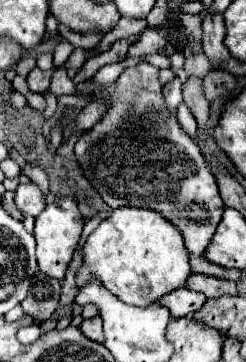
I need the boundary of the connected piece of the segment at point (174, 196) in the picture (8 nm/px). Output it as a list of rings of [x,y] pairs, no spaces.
[[[137,64],[125,68],[125,74],[121,74],[113,84],[107,86],[95,84],[93,80],[85,80],[77,86],[77,94],[93,96],[93,100],[107,102],[105,116],[91,130],[83,132],[75,142],[75,156],[83,170],[83,176],[99,192],[103,202],[111,210],[121,206],[133,206],[159,212],[183,234],[187,250],[193,252],[193,256],[203,256],[203,250],[207,248],[217,224],[221,222],[223,200],[219,196],[215,176],[207,168],[205,158],[199,152],[199,146],[193,142],[193,138],[189,138],[183,132],[175,114],[163,102],[159,68],[151,64]]]

